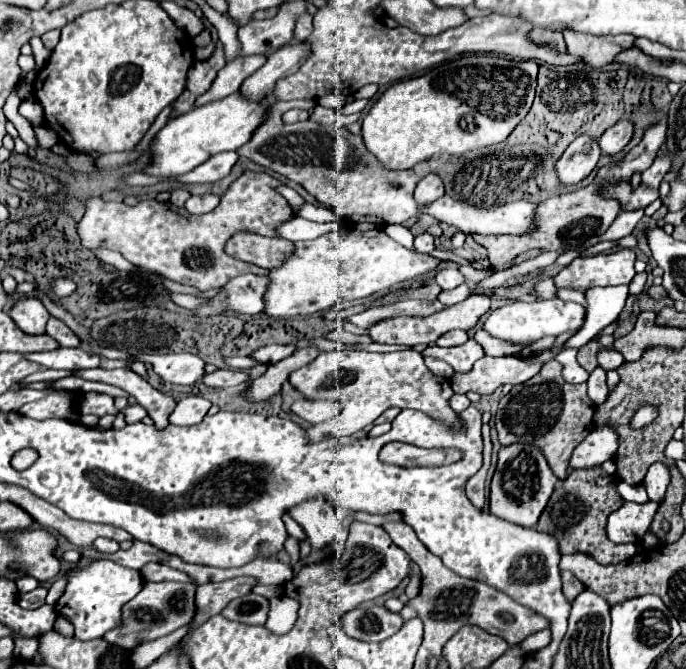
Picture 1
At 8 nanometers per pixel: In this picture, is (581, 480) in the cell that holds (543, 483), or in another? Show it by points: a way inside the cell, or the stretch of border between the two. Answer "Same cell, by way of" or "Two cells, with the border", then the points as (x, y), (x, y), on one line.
Two cells, with the border (535, 528), (559, 481)

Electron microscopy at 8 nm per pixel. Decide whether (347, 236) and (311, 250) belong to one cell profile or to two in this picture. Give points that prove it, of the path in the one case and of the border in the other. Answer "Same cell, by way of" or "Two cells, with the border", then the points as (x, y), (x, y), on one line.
Same cell, by way of (333, 254)

